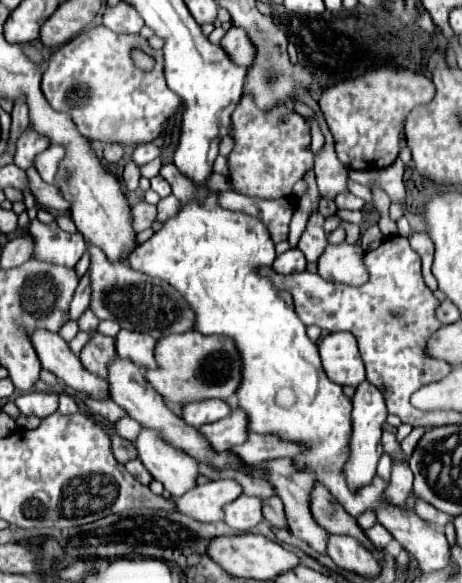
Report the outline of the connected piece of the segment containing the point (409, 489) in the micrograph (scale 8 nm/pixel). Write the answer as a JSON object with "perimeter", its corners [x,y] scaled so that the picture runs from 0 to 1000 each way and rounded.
{"perimeter":[[[851,791],[846,828],[829,846],[829,859],[851,870],[872,866],[894,844],[894,823],[894,811],[881,791]]]}

